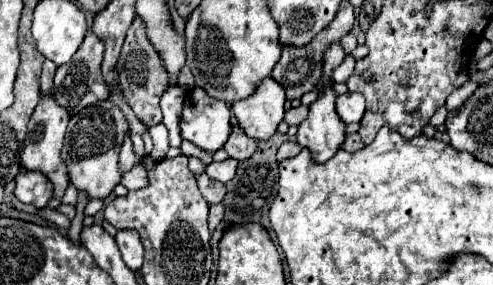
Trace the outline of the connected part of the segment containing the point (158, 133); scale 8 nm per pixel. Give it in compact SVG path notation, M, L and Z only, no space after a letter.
M157 124L157 126L149 128L149 134L151 134L151 138L153 138L151 158L153 158L155 162L159 162L159 160L165 158L167 150L169 150L169 132L167 132L167 128L165 128L163 124Z

